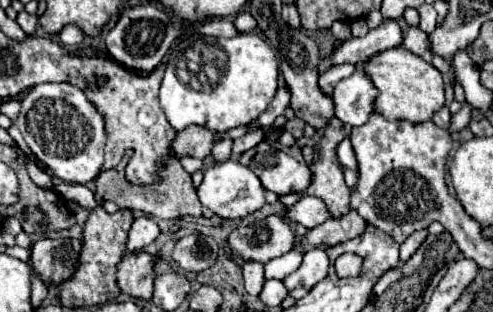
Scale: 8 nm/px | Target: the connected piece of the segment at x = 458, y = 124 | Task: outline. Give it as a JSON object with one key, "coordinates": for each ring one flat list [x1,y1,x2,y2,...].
{"coordinates":[[464,103,462,111,458,111,456,115,452,115,452,119,450,119,450,125,448,125,448,131,450,131,450,133,462,131,462,129,468,125,468,121,470,121,470,115,472,115,472,109,470,109,470,105,466,105,466,103]]}

